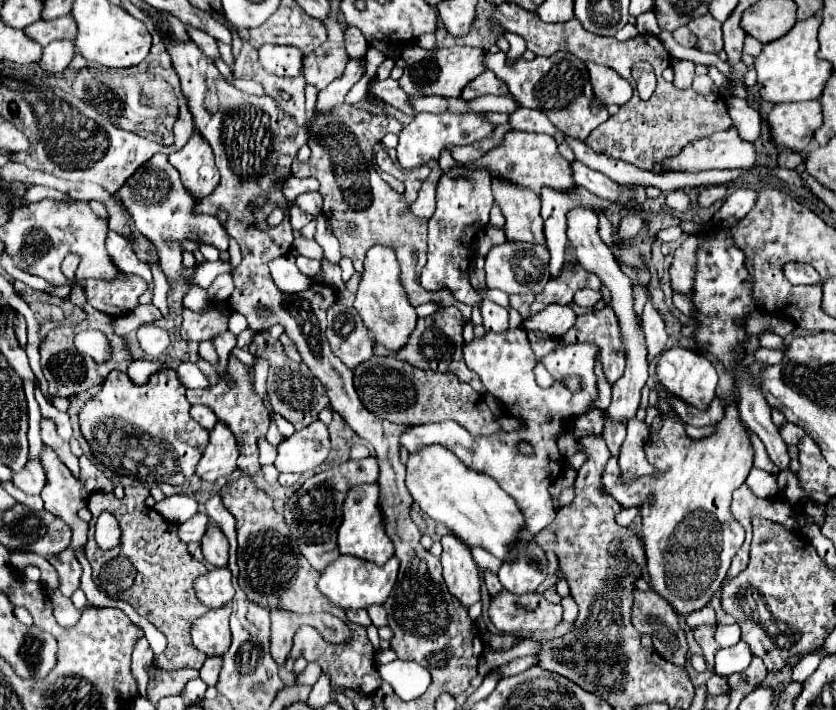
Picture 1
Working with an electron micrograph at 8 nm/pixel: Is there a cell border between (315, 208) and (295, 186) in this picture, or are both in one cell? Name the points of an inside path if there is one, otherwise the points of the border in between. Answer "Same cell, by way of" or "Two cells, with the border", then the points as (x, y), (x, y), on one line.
Two cells, with the border (292, 203), (293, 200), (297, 198), (297, 196), (300, 196), (305, 192), (318, 191)

